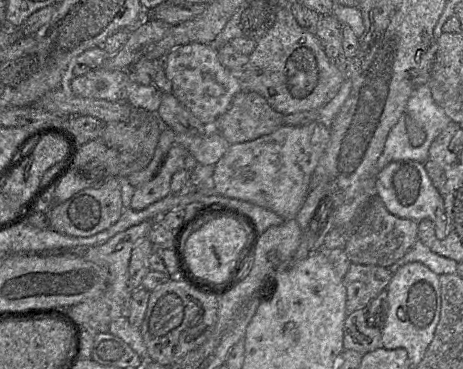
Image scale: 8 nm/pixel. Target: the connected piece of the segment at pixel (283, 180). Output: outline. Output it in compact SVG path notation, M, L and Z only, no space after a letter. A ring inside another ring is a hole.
M315 120L303 126L282 125L255 140L229 145L214 166L214 190L221 196L273 211L284 220L295 219L310 190L311 177L329 140L329 129Z

